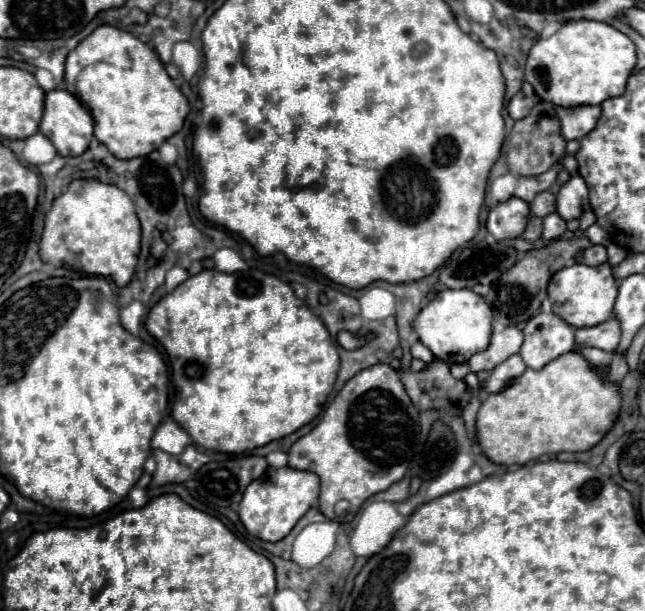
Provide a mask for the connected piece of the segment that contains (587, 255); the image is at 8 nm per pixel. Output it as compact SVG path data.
M589 246L581 258L581 264L587 264L587 266L601 266L605 262L607 262L607 248L605 246Z

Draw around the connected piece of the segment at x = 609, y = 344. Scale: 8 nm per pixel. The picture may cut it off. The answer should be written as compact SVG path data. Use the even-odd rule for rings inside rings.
M615 316L597 326L575 330L575 344L595 346L595 348L601 348L611 354L617 350L619 342L621 342L621 326L617 324Z

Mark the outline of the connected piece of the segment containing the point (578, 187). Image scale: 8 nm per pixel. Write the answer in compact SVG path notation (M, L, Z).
M571 176L557 194L557 214L563 220L579 218L587 210L587 184L581 176Z

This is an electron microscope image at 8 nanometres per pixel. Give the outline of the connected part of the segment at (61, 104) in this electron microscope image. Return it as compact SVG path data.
M67 90L45 94L45 112L39 124L61 156L81 156L93 138L93 118Z

